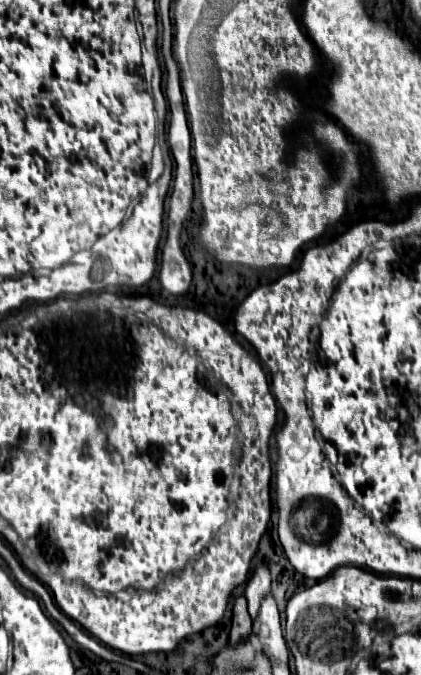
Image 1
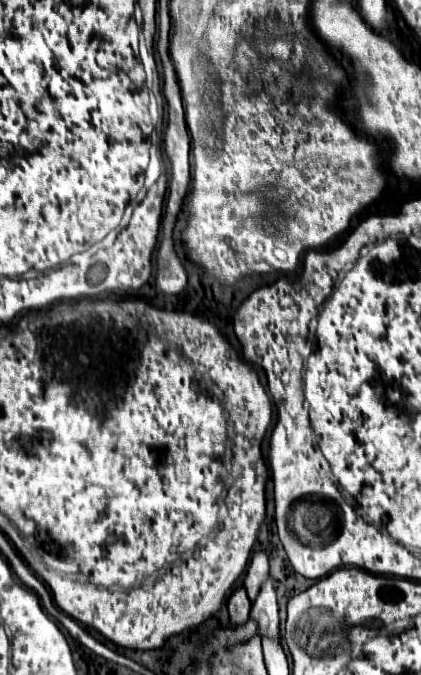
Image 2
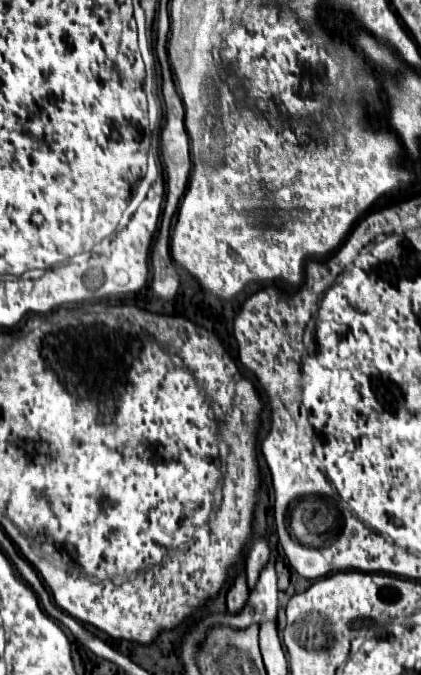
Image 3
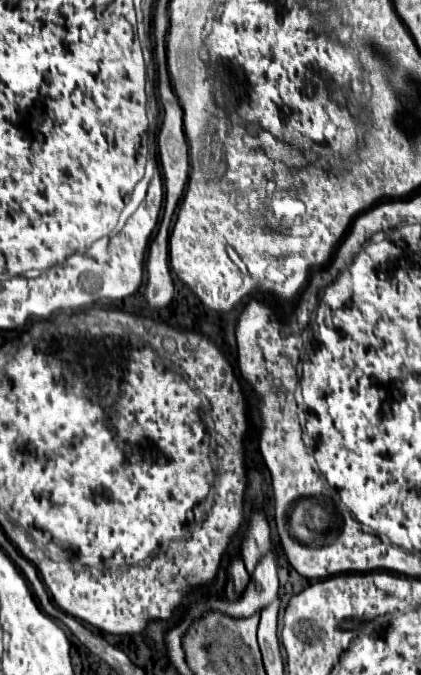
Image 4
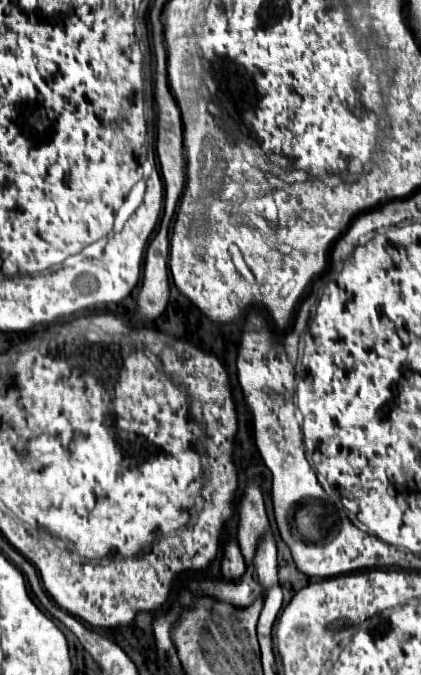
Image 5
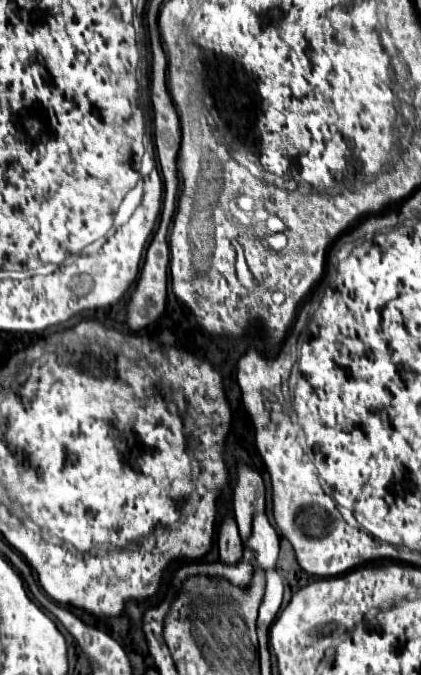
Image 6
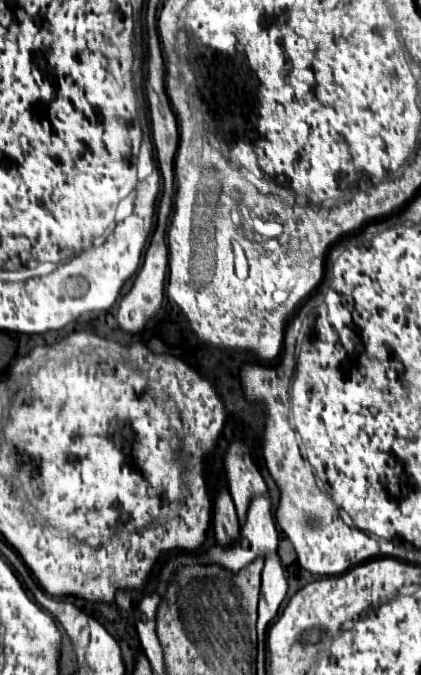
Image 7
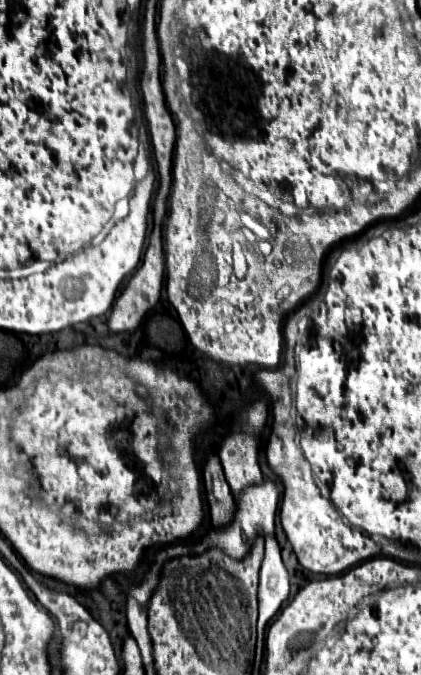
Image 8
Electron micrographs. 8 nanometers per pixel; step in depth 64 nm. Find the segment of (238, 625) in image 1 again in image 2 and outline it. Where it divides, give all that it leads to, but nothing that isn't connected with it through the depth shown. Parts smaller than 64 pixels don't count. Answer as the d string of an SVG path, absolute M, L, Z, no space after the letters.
M244 586L236 588L232 596L228 598L228 612L230 612L230 622L232 624L244 624L250 614L250 600L244 590Z

